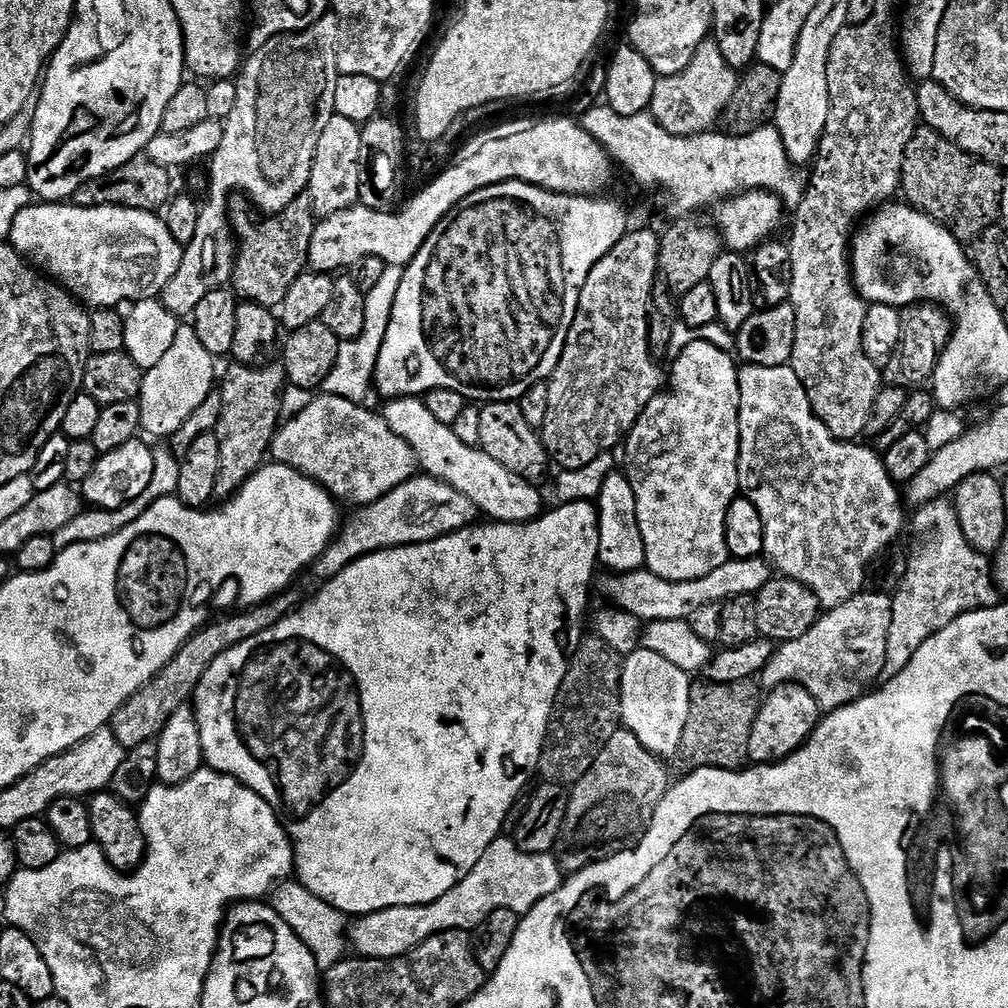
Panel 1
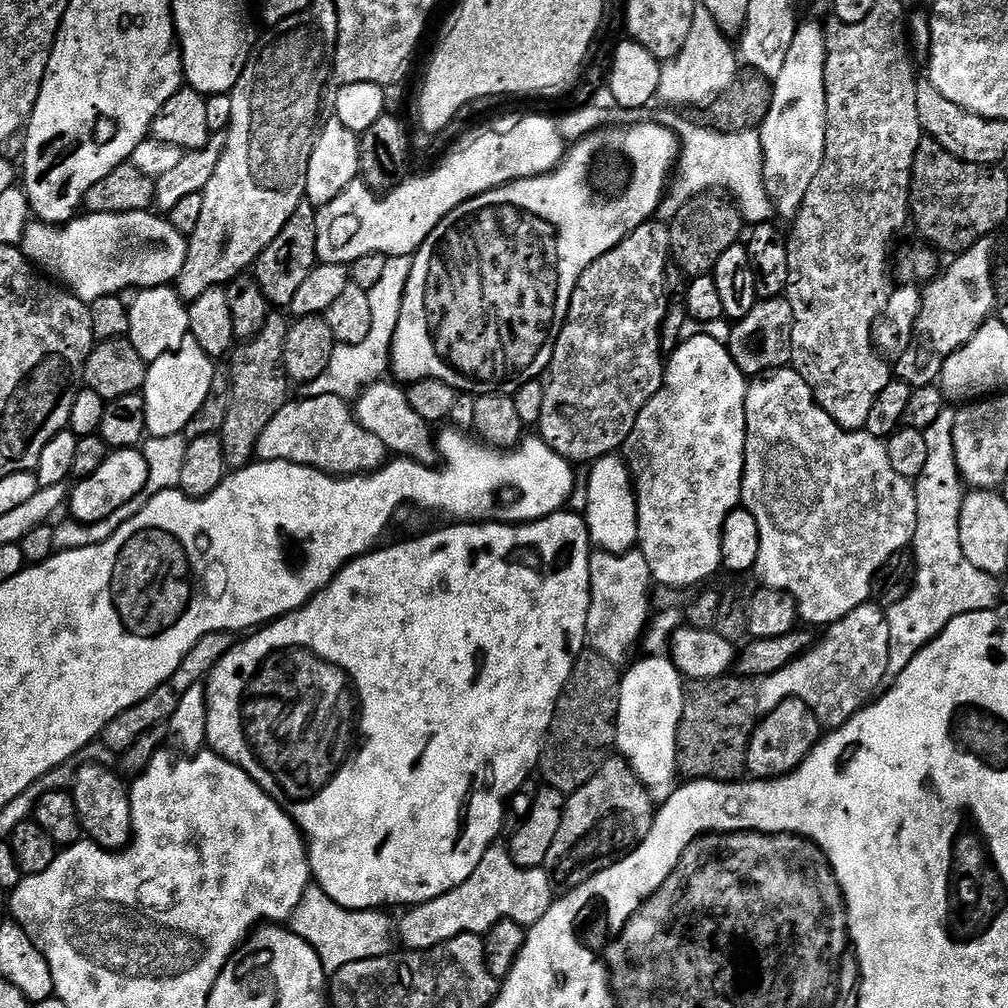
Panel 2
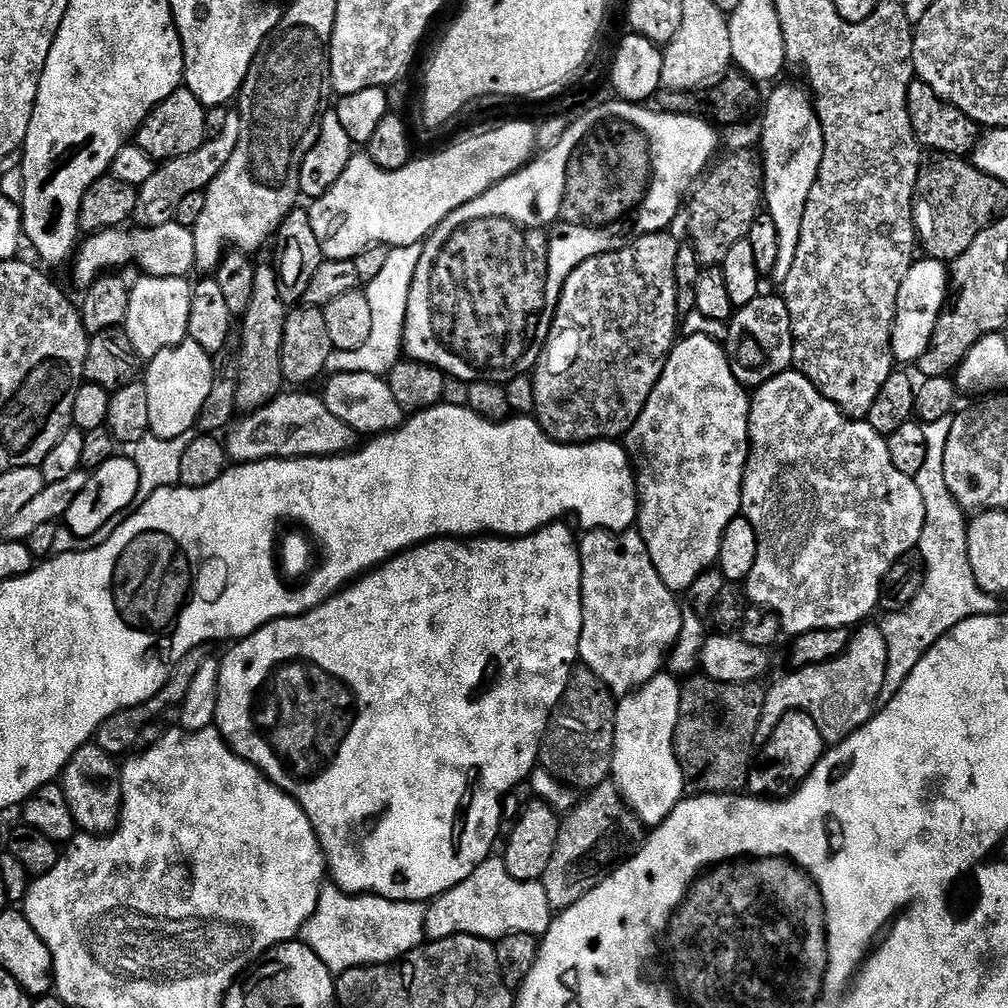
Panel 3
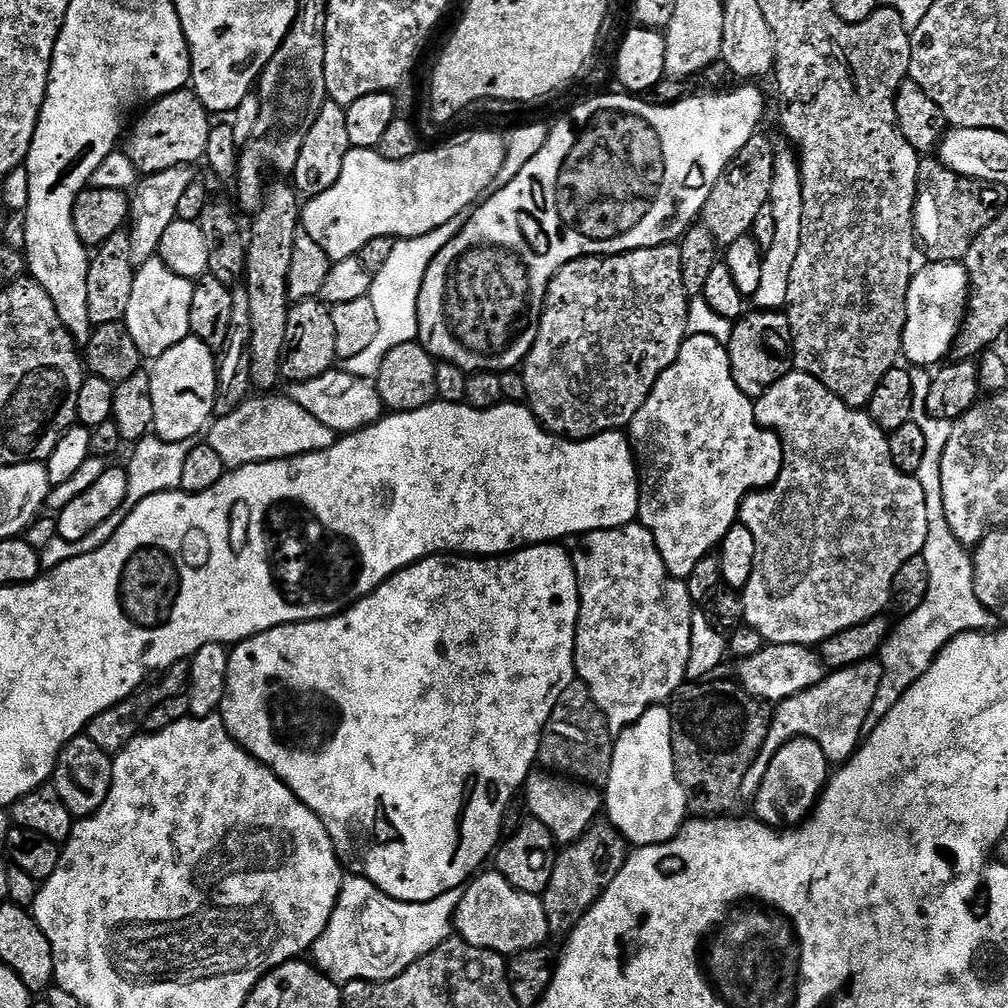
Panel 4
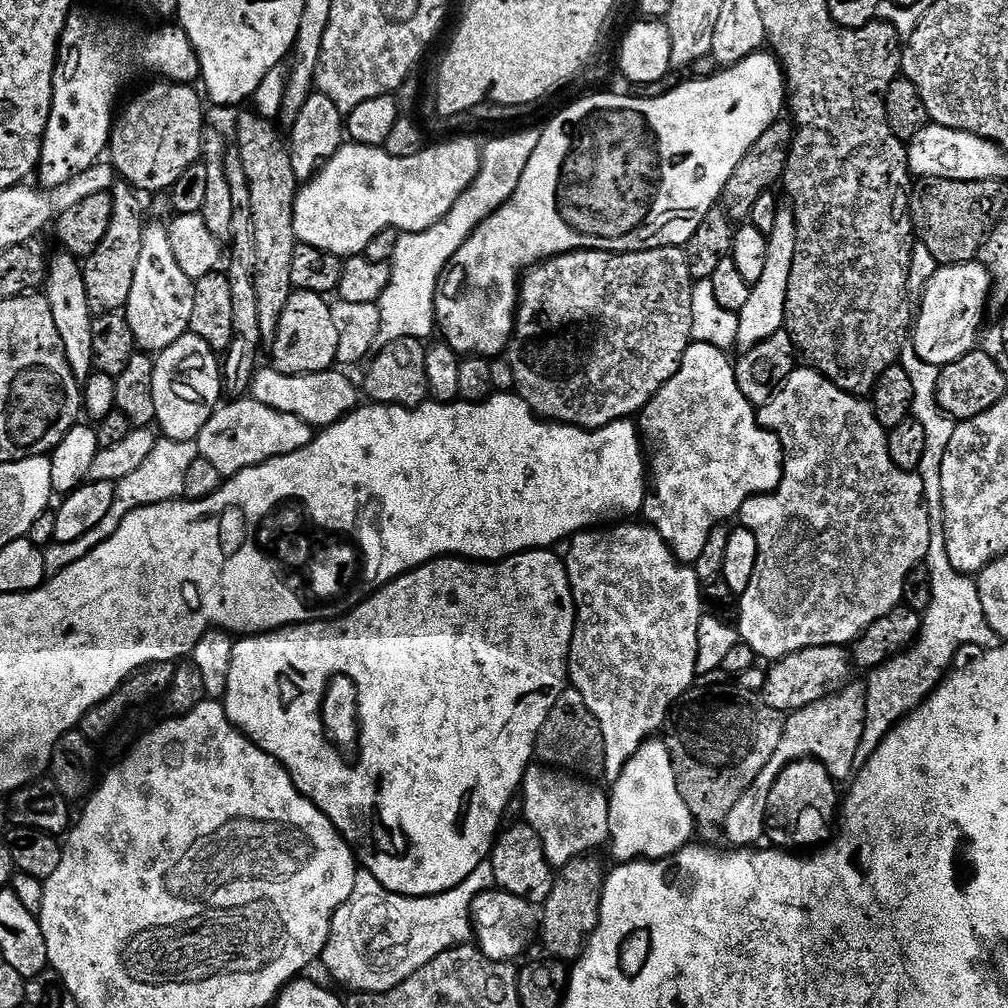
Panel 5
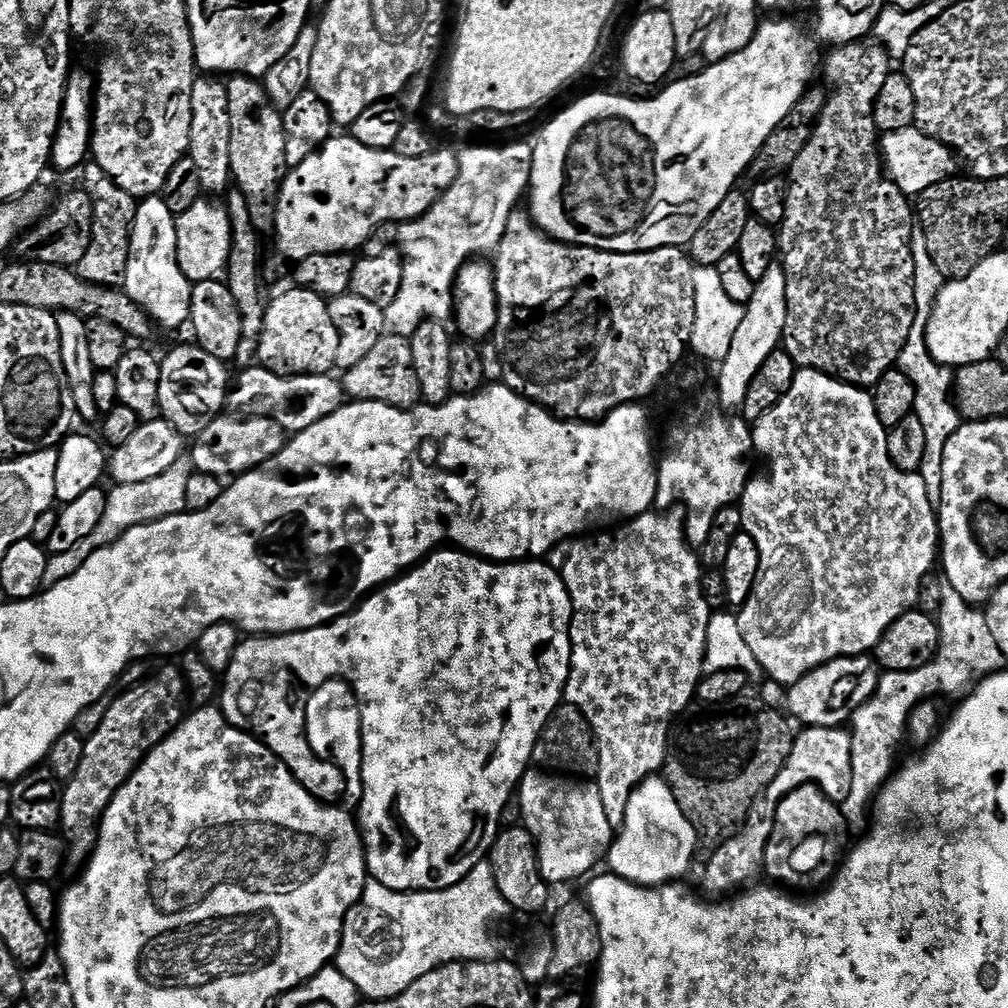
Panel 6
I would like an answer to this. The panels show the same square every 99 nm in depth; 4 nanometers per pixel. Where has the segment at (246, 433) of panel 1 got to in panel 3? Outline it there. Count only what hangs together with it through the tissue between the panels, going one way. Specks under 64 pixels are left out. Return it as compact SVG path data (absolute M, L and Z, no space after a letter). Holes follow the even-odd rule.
M257 263L254 274L254 294L250 306L242 318L238 332L240 336L240 361L238 367L238 398L236 407L241 413L257 412L281 395L286 381L282 374L282 334L286 330L286 318L290 308L280 293L280 282L271 263Z

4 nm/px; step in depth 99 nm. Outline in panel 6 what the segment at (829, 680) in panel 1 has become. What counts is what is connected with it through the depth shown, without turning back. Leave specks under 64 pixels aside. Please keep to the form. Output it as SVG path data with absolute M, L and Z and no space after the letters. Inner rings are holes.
M843 727L810 728L797 735L792 742L790 758L782 766L782 770L774 778L768 789L752 804L748 816L723 841L724 845L713 854L704 868L705 893L732 894L743 889L756 875L761 875L764 866L764 855L768 840L772 837L771 820L775 816L780 799L787 792L793 792L800 784L809 782L817 784L830 799L841 802L850 794L852 776L852 734ZM764 822L764 824L758 824ZM729 839L729 840L728 840ZM728 840L728 841L727 841ZM748 880L748 881L747 881ZM708 891L708 892L707 892Z

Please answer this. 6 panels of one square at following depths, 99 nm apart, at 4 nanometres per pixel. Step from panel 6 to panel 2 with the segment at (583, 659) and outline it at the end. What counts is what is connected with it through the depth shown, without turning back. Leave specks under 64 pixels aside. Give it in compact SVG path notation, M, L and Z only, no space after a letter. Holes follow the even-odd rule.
M638 550L622 554L593 551L590 558L590 610L586 618L587 647L602 654L602 658L612 664L627 665L633 659L632 651L637 651L654 615L652 588L654 581L650 566Z

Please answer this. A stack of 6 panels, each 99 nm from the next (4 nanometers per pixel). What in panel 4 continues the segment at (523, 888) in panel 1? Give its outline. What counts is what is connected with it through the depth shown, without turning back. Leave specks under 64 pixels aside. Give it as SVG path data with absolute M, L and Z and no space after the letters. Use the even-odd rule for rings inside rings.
M495 870L481 871L463 889L456 908L454 932L459 939L470 942L470 946L499 952L505 958L547 945L550 939L543 899L510 886Z

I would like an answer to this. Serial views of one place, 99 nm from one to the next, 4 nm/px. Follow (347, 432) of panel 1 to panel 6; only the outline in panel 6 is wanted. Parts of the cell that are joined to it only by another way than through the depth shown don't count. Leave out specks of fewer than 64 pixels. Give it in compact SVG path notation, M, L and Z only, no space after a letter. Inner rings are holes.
M245 415L237 422L236 432L232 433L228 433L220 422L208 424L206 430L195 437L193 444L196 445L193 448L191 445L190 452L193 454L191 453L190 459L195 471L221 478L235 478L259 468L267 460L277 456L284 449L285 443L286 433L278 421L271 420L268 416Z

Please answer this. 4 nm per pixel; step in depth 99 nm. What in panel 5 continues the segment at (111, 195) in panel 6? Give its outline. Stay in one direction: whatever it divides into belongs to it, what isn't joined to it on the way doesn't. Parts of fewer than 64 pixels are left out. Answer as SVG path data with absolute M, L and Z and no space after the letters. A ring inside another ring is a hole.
M123 182L117 183L111 193L114 214L110 214L106 238L98 242L98 250L94 250L94 254L90 254L82 264L86 298L90 302L90 310L96 316L127 309L130 289L134 286L134 270L138 270L138 257L142 254L142 238L146 227L141 193L131 184Z

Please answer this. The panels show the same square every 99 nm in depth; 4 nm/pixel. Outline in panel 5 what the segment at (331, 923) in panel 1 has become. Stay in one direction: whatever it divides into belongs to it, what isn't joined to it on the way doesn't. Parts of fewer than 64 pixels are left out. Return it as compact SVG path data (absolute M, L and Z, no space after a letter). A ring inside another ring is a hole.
M491 863L479 864L458 886L446 890L437 896L400 896L396 892L386 890L374 874L360 870L356 873L354 891L350 898L342 902L342 906L334 914L332 929L324 947L322 959L329 970L331 979L337 984L345 984L352 992L385 992L398 986L410 974L422 970L426 962L438 958L451 948L467 945L473 939L472 903L476 896L489 891L495 885L494 870Z

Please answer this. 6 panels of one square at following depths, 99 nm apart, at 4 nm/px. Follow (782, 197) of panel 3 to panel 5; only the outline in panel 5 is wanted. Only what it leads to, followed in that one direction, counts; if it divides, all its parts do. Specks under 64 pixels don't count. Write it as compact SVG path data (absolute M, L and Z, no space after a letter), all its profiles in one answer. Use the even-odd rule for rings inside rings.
M782 206L778 210L778 219L774 222L774 230L768 238L768 249L766 250L766 267L762 279L752 285L750 298L746 306L738 314L738 334L735 347L747 350L758 346L770 334L781 331L786 321L784 311L786 310L786 294L790 286L790 270L794 266L794 250L796 249L796 214L791 207Z

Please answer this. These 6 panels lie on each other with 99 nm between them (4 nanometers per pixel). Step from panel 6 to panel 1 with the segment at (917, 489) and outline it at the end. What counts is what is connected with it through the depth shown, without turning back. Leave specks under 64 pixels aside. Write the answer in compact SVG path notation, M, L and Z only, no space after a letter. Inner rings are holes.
M744 364L743 367L739 369L739 373L740 377L738 378L738 390L740 391L740 457L738 458L738 478L740 479L740 492L742 493L743 499L754 502L755 508L758 509L758 514L762 514L762 526L764 527L763 555L767 557L767 559L770 561L771 567L775 569L775 571L779 573L781 577L789 580L797 580L798 582L802 582L802 586L809 588L818 598L821 609L827 610L830 608L836 608L839 606L839 604L845 604L845 602L850 598L854 598L855 596L860 595L861 592L865 591L869 566L872 565L873 560L875 560L877 556L889 551L889 549L895 545L892 543L899 538L900 531L902 531L903 528L906 528L906 516L904 520L904 508L906 509L906 506L902 501L901 489L898 487L896 481L890 478L890 474L886 470L881 453L873 450L871 447L868 447L869 449L859 448L861 445L856 442L836 440L834 438L834 434L830 434L830 430L826 430L826 426L814 414L812 403L806 394L806 390L802 386L802 382L798 378L798 374L794 374L794 370L790 366L785 366L783 368L771 368L770 366L754 366L753 364Z

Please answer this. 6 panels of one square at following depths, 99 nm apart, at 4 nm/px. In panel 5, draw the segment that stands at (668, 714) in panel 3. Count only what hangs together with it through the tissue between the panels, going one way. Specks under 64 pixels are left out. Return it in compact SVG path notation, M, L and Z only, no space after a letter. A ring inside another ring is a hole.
M653 738L639 748L638 753L630 760L623 768L622 774L619 778L613 781L612 788L609 793L610 806L610 830L608 831L608 838L610 841L610 849L612 848L613 861L627 862L629 860L665 860L667 856L675 856L676 853L681 852L683 848L689 847L692 832L695 831L695 824L689 807L682 799L682 794L677 790L677 779L674 778L673 762L670 758L668 747L661 739Z

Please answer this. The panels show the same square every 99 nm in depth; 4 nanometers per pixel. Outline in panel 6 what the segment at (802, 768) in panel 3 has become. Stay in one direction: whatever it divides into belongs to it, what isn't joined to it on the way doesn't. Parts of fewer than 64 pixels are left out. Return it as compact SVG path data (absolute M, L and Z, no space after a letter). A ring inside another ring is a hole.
M800 784L793 792L787 792L780 799L771 826L772 837L766 846L763 866L766 876L768 872L772 879L769 881L792 890L819 889L835 877L845 851L846 821L841 805L824 794L817 784Z

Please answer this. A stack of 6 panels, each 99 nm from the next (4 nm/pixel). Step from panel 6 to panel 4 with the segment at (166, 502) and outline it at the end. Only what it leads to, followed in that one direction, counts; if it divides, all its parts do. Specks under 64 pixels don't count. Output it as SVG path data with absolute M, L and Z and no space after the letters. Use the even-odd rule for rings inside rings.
M155 434L143 436L140 440L135 441L133 448L136 449L133 450L128 464L126 463L128 485L126 486L126 498L122 502L122 506L118 510L114 510L114 514L110 514L110 518L106 522L102 522L102 526L90 530L90 534L86 534L86 538L82 538L78 542L66 542L61 536L55 536L42 550L43 567L51 570L70 558L78 558L82 554L92 552L95 548L100 548L115 534L118 526L122 526L122 522L129 512L135 510L138 502L142 502L159 492L177 491L182 482L182 469L186 457L190 455L190 450L194 450L197 442L197 438L186 438L182 442L166 442Z

